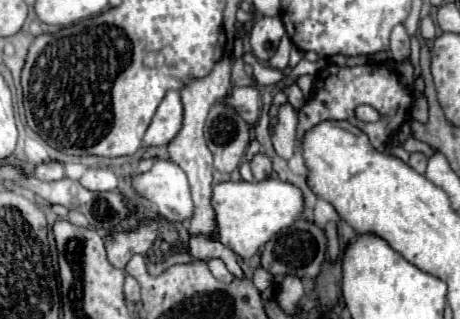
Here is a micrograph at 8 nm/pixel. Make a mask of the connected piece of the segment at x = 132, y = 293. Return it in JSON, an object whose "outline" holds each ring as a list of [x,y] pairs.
{"outline":[[[126,276],[126,282],[124,282],[124,294],[126,294],[126,298],[128,300],[132,300],[132,302],[138,302],[140,300],[140,284],[138,284],[138,280],[134,278],[134,276]]]}

